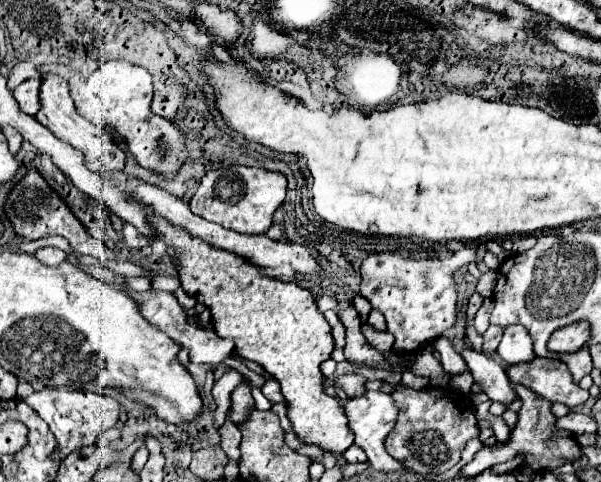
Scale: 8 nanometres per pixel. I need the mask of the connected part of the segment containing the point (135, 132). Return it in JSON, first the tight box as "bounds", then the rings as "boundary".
{"bounds":[89,60,189,180],"boundary":[[[109,60],[103,62],[91,76],[89,84],[93,90],[99,90],[97,104],[99,104],[99,116],[123,136],[129,152],[135,156],[137,164],[143,168],[149,168],[157,174],[161,174],[167,180],[173,180],[175,174],[181,170],[181,166],[187,162],[189,152],[185,146],[185,132],[181,132],[173,122],[169,122],[163,116],[157,116],[151,112],[149,104],[153,98],[153,84],[151,74],[135,64],[123,62],[123,60]]]}

